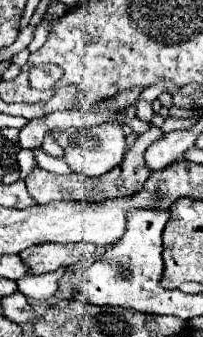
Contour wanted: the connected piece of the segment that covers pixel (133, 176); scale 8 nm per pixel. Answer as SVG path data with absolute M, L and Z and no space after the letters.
M150 126L148 132L140 134L136 144L126 152L124 156L124 162L120 162L120 166L116 166L114 170L110 170L108 174L100 176L100 178L88 178L86 174L52 174L52 172L46 172L42 168L34 168L30 172L30 176L26 178L26 186L28 186L28 192L32 194L32 198L36 198L36 202L40 204L35 204L34 206L44 206L44 204L52 204L52 202L78 202L78 201L54 201L54 200L80 200L80 202L102 202L102 200L112 200L110 198L118 198L118 196L132 196L136 192L140 192L144 188L144 182L150 178L152 170L146 166L144 162L144 152L146 148L162 138L162 130L156 128L156 126Z

